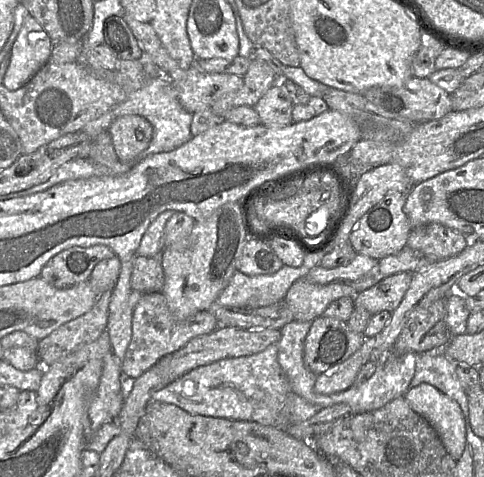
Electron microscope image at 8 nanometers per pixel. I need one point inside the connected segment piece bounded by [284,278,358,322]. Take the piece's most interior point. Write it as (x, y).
(307, 300)

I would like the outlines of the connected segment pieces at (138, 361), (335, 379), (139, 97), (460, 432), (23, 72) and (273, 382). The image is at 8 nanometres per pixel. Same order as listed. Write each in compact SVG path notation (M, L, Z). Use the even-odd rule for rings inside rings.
M161 291L141 294L133 309L131 339L121 362L121 373L128 379L137 379L162 357L178 350L191 339L213 332L218 326L217 319L208 311L178 319L170 312Z
M376 336L366 338L360 349L340 366L317 376L315 391L321 395L331 395L353 385L359 371L369 362L376 341Z
M142 51L139 60L142 62L145 70L144 84L127 98L110 109L109 113L114 113L113 121L124 115L139 115L146 119L153 128L153 136L149 147L141 154L141 159L162 152L170 152L182 146L192 137L191 122L192 114L188 113L181 106L177 94L173 89L170 80L160 73L160 69L152 62L148 54Z
M427 383L409 388L405 398L410 408L434 428L449 455L458 461L466 445L466 421L458 403Z
M29 14L13 43L2 86L10 91L23 87L50 59L52 42Z
M272 344L254 354L223 358L196 367L154 391L151 401L173 404L196 415L288 426L285 414L290 385L278 362L278 346Z

